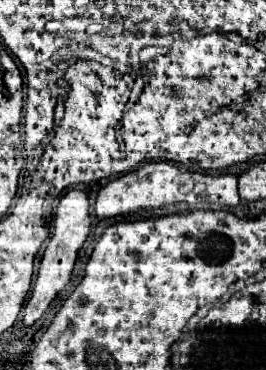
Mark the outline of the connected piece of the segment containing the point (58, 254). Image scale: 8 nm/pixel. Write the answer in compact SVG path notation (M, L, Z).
M70 190L68 194L62 196L58 208L56 208L56 216L54 216L54 226L52 226L52 236L48 240L48 246L44 250L44 256L40 260L40 268L38 268L38 276L34 280L30 298L24 304L22 310L22 322L26 326L32 326L42 314L44 310L50 306L50 302L56 298L56 294L60 290L64 290L64 286L70 280L78 250L82 248L86 236L90 232L90 204L88 204L88 196L82 190Z

